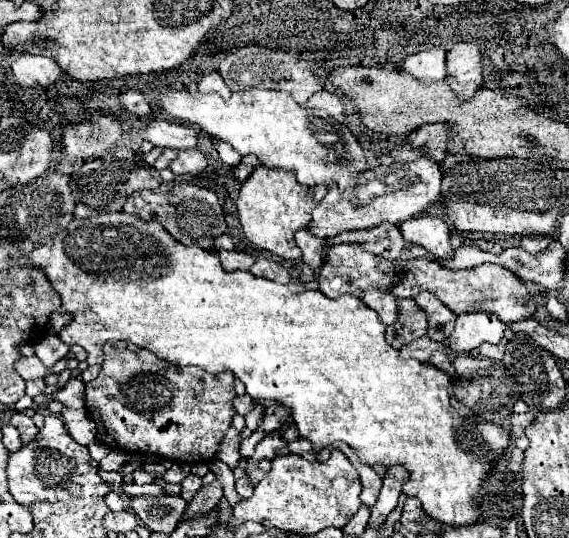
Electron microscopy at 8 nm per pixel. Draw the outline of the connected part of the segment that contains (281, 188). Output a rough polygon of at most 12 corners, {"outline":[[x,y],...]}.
{"outline":[[260,165],[236,201],[256,247],[300,259],[294,233],[326,185]]}

